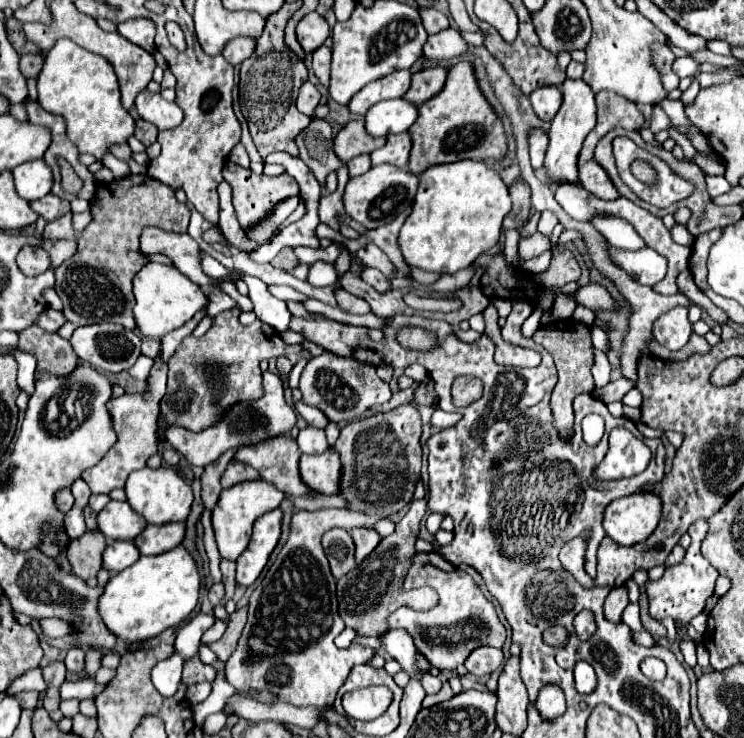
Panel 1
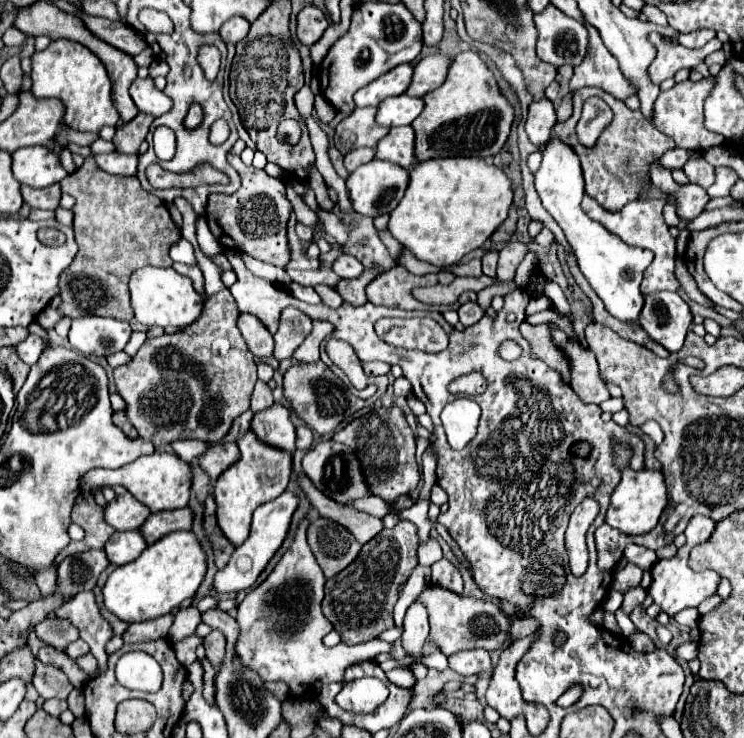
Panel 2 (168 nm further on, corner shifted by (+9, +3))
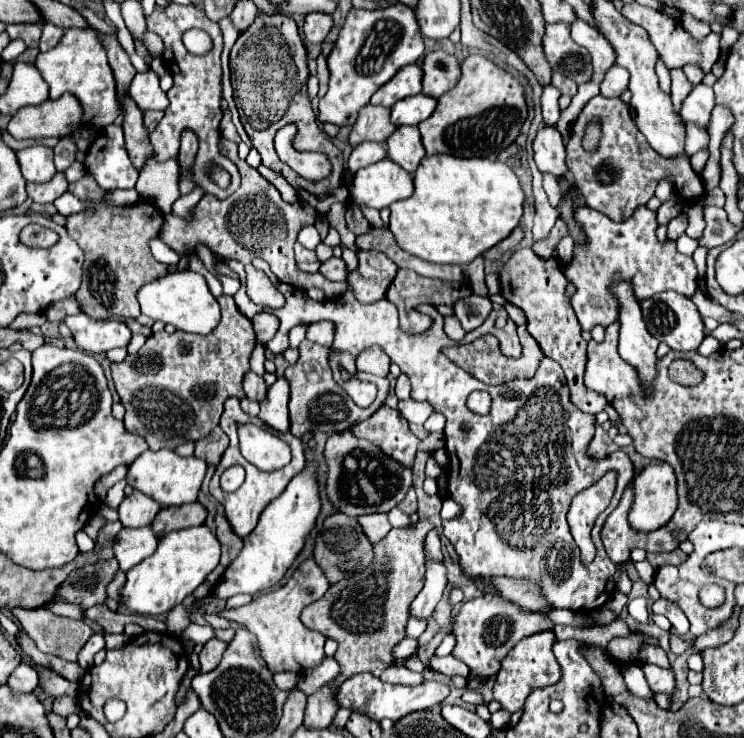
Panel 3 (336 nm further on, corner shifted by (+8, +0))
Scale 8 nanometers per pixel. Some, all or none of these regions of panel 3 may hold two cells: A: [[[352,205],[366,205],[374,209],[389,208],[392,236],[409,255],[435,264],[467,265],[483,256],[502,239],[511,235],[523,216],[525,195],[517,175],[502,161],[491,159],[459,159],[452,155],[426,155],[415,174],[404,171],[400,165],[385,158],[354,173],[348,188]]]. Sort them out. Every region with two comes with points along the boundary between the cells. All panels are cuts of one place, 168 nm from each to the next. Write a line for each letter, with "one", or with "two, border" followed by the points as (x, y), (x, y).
A: two, border (413, 175), (412, 193), (406, 198), (395, 200), (389, 207)

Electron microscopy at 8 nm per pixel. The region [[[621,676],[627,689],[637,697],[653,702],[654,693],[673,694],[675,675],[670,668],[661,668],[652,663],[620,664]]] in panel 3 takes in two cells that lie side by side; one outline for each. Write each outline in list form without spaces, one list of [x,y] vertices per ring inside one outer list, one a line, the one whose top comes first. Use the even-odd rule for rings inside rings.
[[[640,663],[649,688],[654,693],[673,694],[675,675],[670,668],[661,668],[652,663]]]
[[[624,663],[620,664],[619,668],[627,689],[637,697],[643,697],[643,699],[653,702],[654,692],[649,688],[640,664]]]

